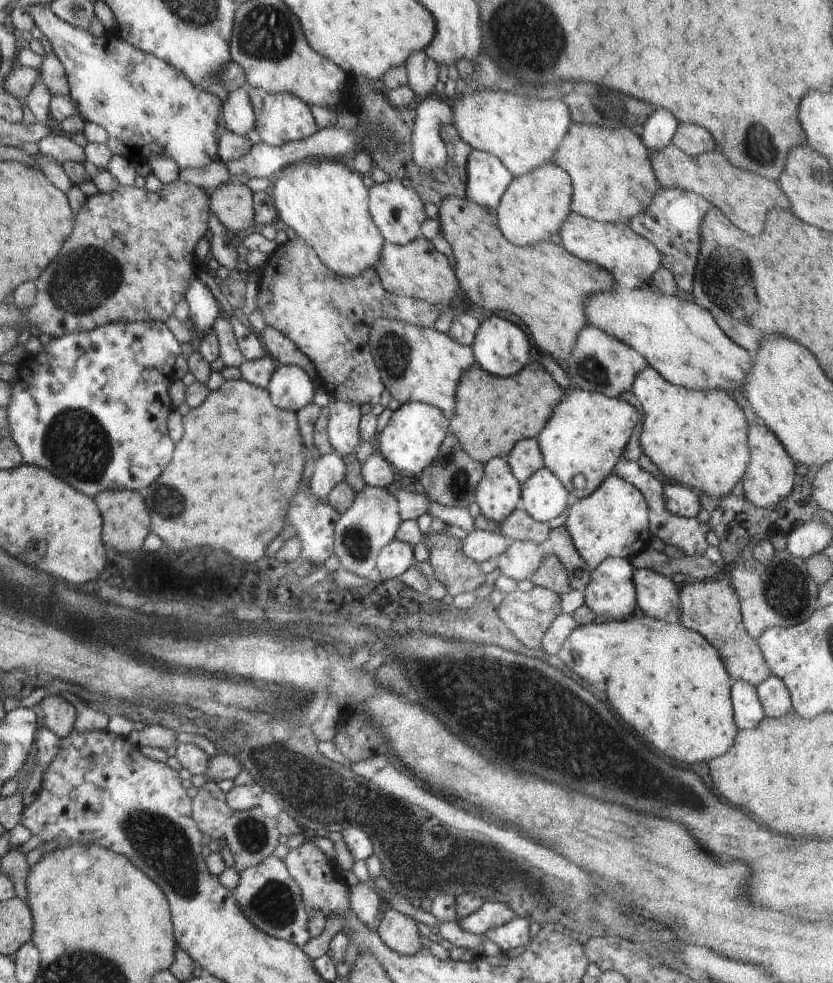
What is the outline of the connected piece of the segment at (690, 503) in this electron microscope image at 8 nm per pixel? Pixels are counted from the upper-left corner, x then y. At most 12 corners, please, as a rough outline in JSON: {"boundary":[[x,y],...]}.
{"boundary":[[664,482],[666,508],[696,517],[701,504],[696,490]]}

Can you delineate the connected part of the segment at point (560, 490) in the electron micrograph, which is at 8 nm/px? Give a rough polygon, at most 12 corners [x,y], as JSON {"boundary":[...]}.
{"boundary":[[544,467],[522,484],[524,510],[548,523],[568,492]]}

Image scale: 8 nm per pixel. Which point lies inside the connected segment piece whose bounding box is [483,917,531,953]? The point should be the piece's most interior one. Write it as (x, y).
(515, 933)

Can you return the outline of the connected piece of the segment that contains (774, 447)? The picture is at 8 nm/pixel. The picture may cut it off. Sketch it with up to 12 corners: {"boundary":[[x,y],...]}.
{"boundary":[[766,425],[749,427],[741,478],[760,508],[796,483],[796,463]]}

